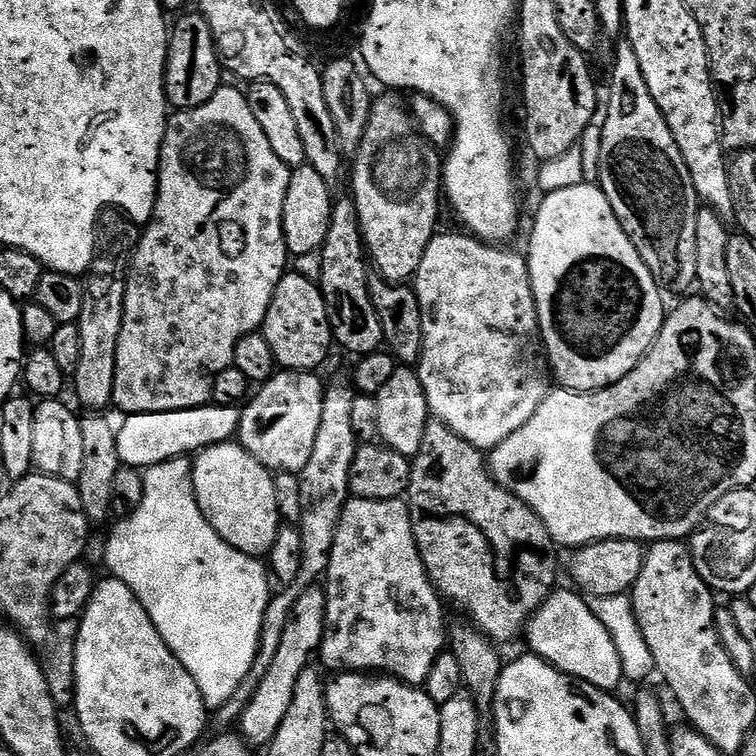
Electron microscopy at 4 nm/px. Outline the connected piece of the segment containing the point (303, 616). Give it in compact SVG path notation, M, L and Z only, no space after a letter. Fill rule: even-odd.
M323 587L307 588L298 598L294 610L290 613L288 624L284 627L282 642L278 642L278 654L274 654L274 662L262 678L254 698L246 706L243 716L238 721L239 731L245 739L267 745L276 736L278 726L282 726L282 718L286 718L286 710L290 710L290 702L294 698L294 686L298 686L298 678L304 669L313 663L314 657L319 653L320 644L324 640L324 619L328 594Z

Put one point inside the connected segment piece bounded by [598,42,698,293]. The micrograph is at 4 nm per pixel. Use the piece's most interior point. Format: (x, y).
(642, 172)

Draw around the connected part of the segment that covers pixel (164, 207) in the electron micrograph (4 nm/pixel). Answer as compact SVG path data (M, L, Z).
M221 86L210 102L202 102L197 108L186 108L171 113L168 129L160 151L160 171L156 186L154 214L143 229L135 252L131 253L132 269L126 272L124 290L124 317L122 336L118 338L116 351L116 373L114 374L114 394L112 404L121 408L121 413L173 412L187 408L200 408L212 399L212 378L222 370L233 367L234 350L242 338L257 331L266 318L266 310L274 298L274 290L290 264L288 247L282 230L282 210L286 202L286 190L290 186L291 171L287 164L270 150L270 142L262 126L250 111L250 102L243 91Z

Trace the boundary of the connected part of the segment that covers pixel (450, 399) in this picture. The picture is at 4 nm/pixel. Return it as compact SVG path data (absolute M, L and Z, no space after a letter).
M437 234L422 254L424 268L416 272L444 272L444 404L429 404L429 413L450 426L475 448L497 448L518 426L534 418L534 410L548 396L550 365L540 339L540 323L528 262L523 255L507 252L507 247L493 246L471 234L443 236Z

